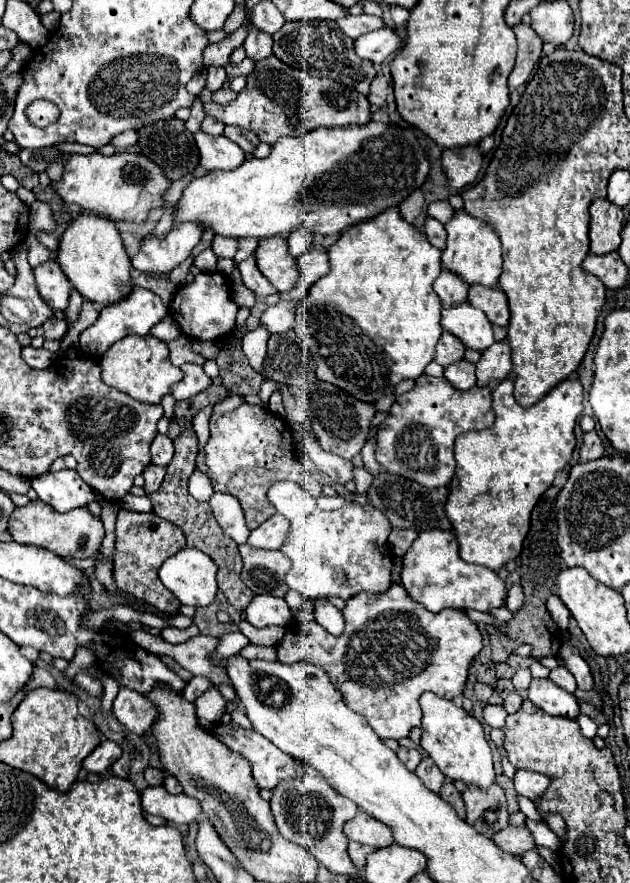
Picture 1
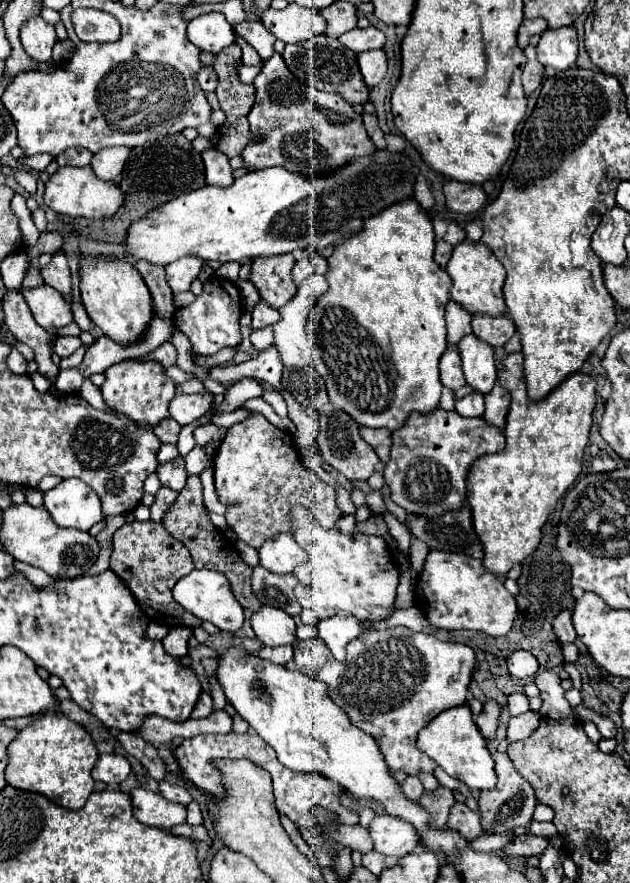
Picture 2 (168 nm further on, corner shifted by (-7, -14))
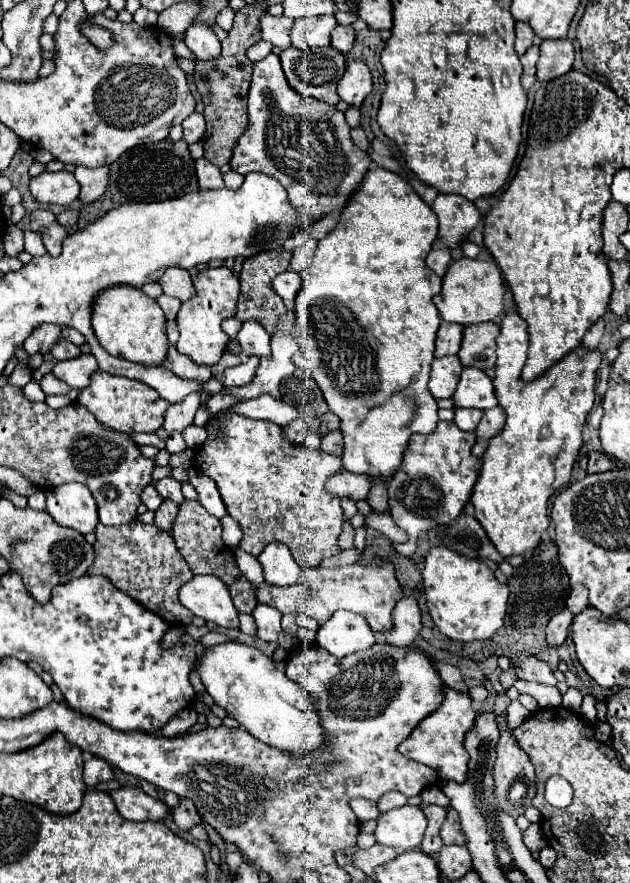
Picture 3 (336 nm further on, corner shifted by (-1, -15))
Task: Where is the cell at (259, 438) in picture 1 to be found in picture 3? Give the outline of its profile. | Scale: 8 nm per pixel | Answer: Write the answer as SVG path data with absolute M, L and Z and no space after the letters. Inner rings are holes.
M227 413L221 417L221 435L215 439L207 437L207 441L197 449L193 465L215 481L229 515L243 529L243 541L239 547L249 555L257 557L263 547L273 541L285 543L301 567L317 567L323 559L341 553L337 547L337 537L341 533L343 509L339 499L325 491L327 477L341 471L341 459L337 455L289 443L277 423Z

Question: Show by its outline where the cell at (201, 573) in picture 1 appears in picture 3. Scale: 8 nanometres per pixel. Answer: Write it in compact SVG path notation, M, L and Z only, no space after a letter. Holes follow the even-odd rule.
M195 575L179 589L179 599L193 615L205 621L213 621L219 627L239 627L239 613L229 589L215 575Z

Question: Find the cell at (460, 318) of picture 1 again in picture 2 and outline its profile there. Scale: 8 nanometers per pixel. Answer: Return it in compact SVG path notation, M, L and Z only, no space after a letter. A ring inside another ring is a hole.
M467 334L467 338L459 340L457 350L463 358L467 384L471 384L477 392L487 394L497 378L495 348L487 346L487 342L483 342L481 338L475 338L475 334Z

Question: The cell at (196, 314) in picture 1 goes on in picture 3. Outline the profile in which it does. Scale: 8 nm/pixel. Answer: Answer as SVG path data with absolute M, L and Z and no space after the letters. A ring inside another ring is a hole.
M227 267L217 269L203 269L197 275L193 275L193 285L197 289L197 295L189 301L185 301L177 313L177 325L179 325L179 341L175 343L177 351L181 355L187 355L191 361L199 365L217 365L229 337L221 329L221 321L235 315L237 297L239 297L239 281Z

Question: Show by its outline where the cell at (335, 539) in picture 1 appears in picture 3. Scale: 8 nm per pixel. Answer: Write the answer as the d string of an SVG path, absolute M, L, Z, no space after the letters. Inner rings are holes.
M391 563L367 567L347 565L341 569L327 569L319 565L315 569L303 569L303 581L309 583L311 595L299 607L299 611L305 613L307 617L313 617L319 625L323 625L337 609L347 609L363 615L375 633L385 633L393 629L391 611L397 605L397 601L403 599L403 591L395 579Z

